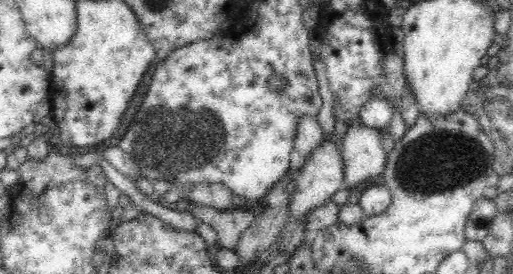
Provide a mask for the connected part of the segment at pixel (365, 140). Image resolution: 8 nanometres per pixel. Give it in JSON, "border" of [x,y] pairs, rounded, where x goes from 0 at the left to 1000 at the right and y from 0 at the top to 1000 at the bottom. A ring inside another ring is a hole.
{"border":[[[700,427],[674,449],[665,504],[671,679],[684,697],[706,682],[733,639],[741,646],[752,602],[752,555],[741,526],[743,489],[733,467],[717,467]]]}

